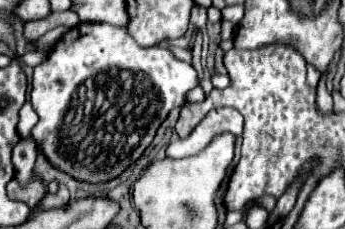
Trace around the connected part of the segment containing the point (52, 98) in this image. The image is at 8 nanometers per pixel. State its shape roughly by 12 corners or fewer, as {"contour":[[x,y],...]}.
{"contour":[[81,23],[33,71],[31,137],[119,177],[199,79],[125,27]]}

